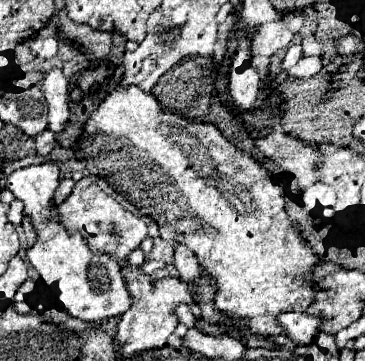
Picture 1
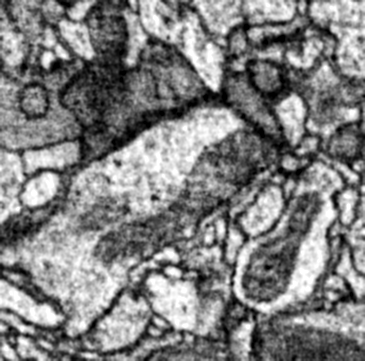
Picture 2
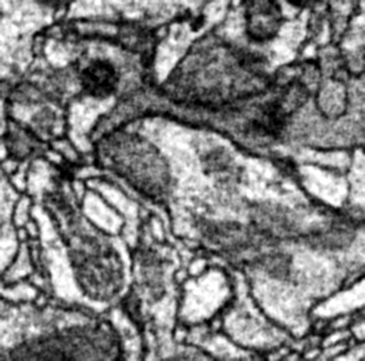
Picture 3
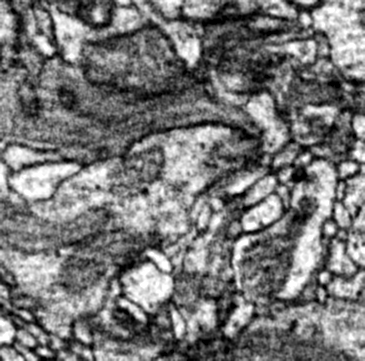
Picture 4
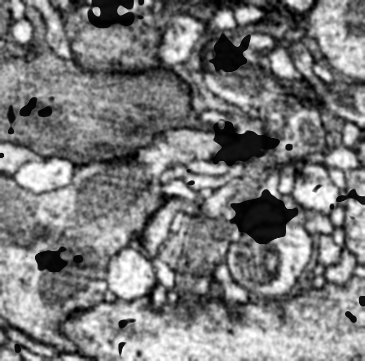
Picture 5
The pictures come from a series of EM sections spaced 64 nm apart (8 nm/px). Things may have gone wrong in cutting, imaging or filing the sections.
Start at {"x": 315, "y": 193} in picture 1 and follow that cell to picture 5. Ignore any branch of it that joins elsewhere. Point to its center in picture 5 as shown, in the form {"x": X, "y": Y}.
{"x": 40, "y": 177}

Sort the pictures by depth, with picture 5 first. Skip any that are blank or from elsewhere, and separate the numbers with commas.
5, 4, 3, 2, 1

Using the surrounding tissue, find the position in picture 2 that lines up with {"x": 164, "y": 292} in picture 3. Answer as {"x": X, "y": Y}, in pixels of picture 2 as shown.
{"x": 200, "y": 292}

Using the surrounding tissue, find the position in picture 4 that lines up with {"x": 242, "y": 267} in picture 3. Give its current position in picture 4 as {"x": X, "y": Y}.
{"x": 122, "y": 267}

